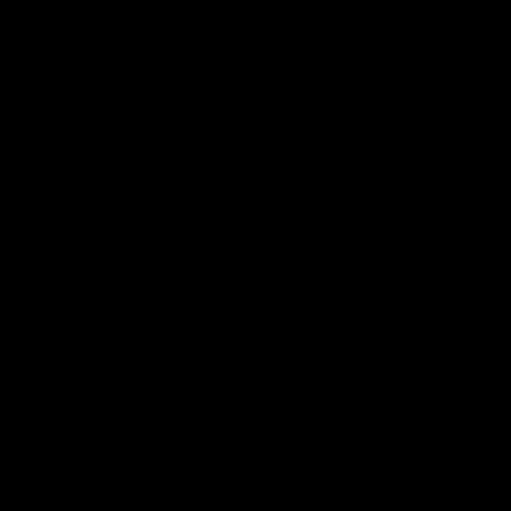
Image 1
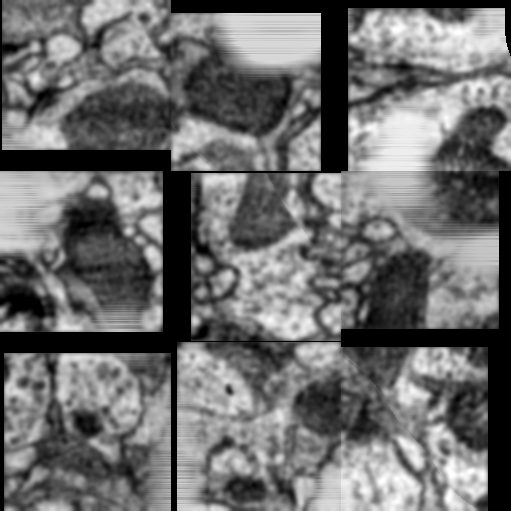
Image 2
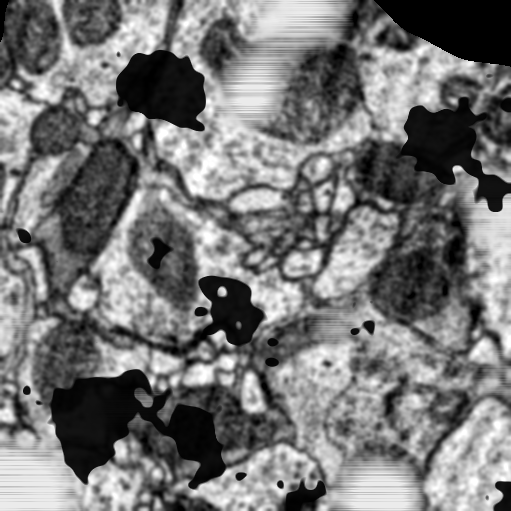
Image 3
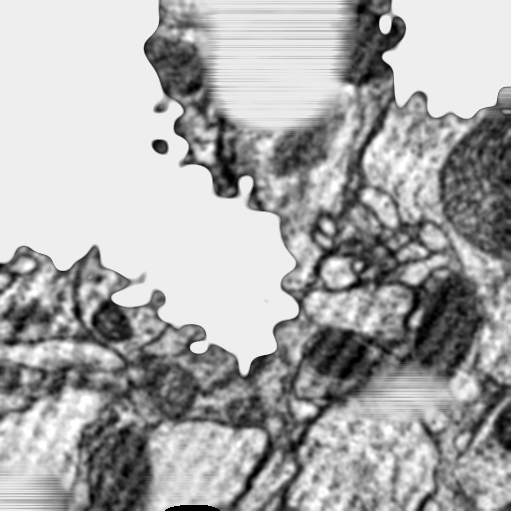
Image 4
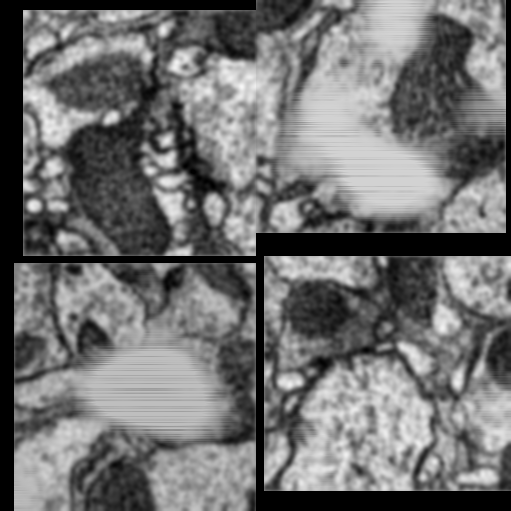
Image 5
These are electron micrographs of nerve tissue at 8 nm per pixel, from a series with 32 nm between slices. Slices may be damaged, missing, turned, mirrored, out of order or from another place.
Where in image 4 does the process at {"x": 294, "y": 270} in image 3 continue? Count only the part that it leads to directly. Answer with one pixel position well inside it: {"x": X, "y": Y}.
{"x": 337, "y": 271}

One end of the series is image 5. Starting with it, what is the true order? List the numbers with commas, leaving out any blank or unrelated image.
5, 4, 3, 2

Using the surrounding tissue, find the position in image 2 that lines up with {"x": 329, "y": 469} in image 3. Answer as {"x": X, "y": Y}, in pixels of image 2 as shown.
{"x": 139, "y": 437}

